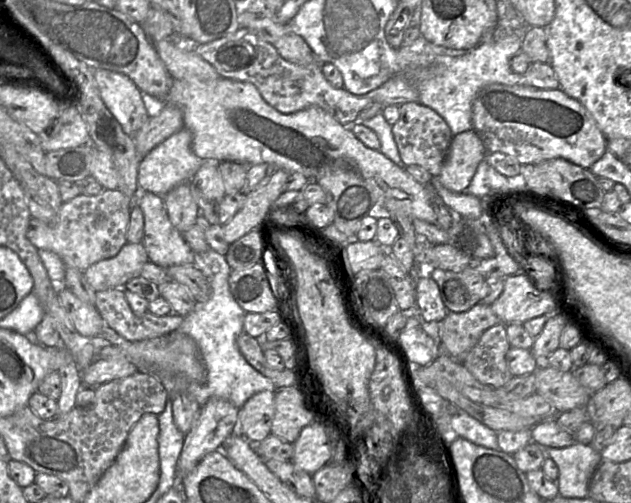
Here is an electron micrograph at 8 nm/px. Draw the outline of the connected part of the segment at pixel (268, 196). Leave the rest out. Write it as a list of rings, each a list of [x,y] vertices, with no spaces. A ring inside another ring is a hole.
[[[277,169],[265,185],[246,194],[243,207],[223,225],[224,239],[228,244],[264,224],[264,218],[272,209],[273,203],[284,192],[288,176],[284,170]]]

